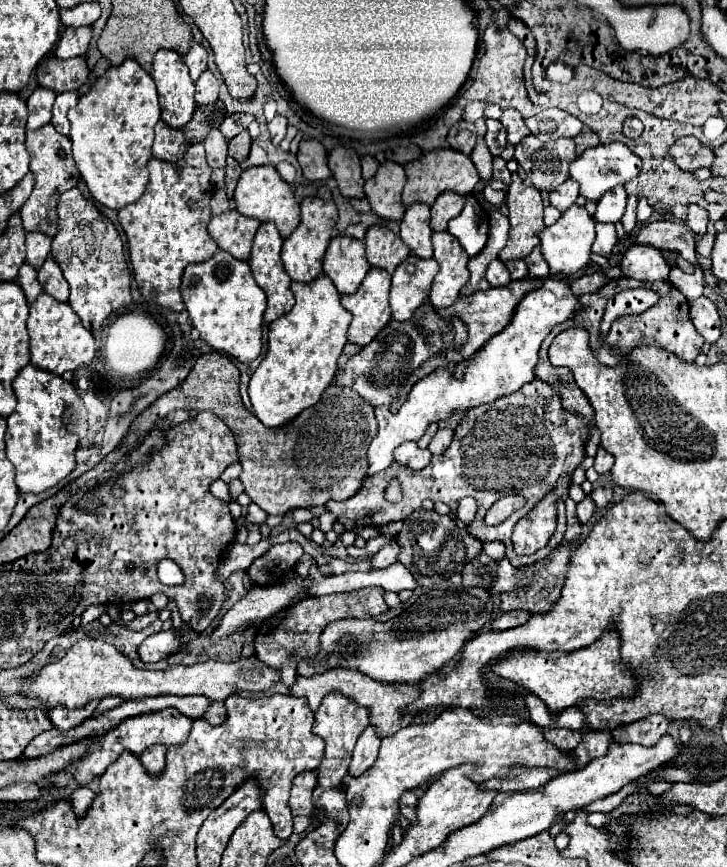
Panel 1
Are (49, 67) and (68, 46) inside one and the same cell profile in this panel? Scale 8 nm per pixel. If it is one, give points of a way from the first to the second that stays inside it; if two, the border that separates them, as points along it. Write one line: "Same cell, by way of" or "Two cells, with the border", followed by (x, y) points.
Two cells, with the border (53, 53), (59, 59), (72, 59), (73, 57), (85, 56)

